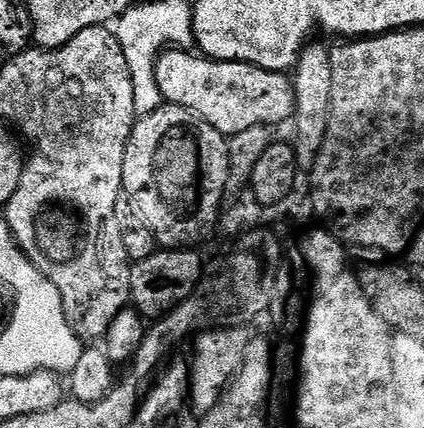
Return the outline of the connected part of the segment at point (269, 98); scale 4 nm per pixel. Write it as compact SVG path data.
M168 48L155 61L159 96L166 104L192 109L205 123L224 135L245 131L250 125L285 122L295 108L292 82L275 71L258 69L244 61L217 61L206 55L194 57L183 49Z

